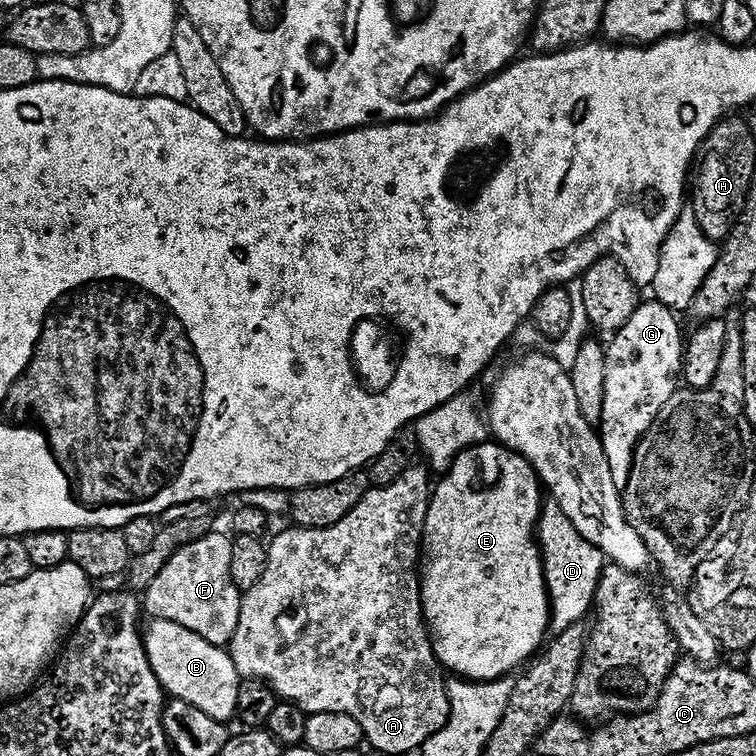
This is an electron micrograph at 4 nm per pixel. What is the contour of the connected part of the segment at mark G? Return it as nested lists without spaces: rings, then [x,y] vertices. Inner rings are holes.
[[[641,303],[634,318],[611,337],[612,345],[607,345],[603,411],[620,427],[620,436],[628,448],[657,423],[668,400],[678,391],[686,359],[686,336],[684,340],[679,318],[664,304]]]

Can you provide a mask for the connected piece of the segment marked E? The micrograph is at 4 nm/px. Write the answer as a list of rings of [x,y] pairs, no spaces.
[[[499,442],[478,444],[456,457],[451,468],[439,477],[440,484],[438,480],[432,490],[432,501],[428,503],[428,517],[424,527],[426,551],[422,556],[422,583],[420,585],[420,598],[424,601],[424,619],[430,629],[432,643],[441,665],[449,673],[457,672],[460,676],[469,676],[467,679],[472,682],[499,680],[512,674],[508,672],[514,671],[519,664],[527,665],[541,651],[540,643],[543,642],[544,635],[550,632],[550,597],[538,543],[538,525],[542,515],[542,507],[540,508],[542,480],[539,475],[536,477],[536,471],[537,469],[529,464],[525,456],[521,456],[519,452]]]

